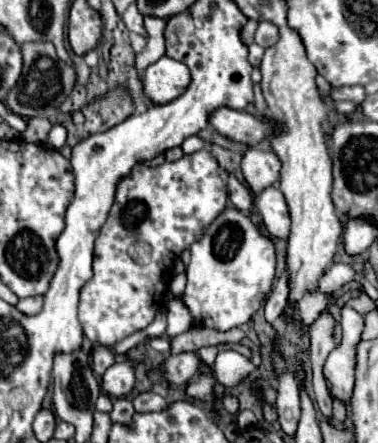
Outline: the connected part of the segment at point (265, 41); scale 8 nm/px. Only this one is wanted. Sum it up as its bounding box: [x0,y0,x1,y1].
[255,21,279,47]

